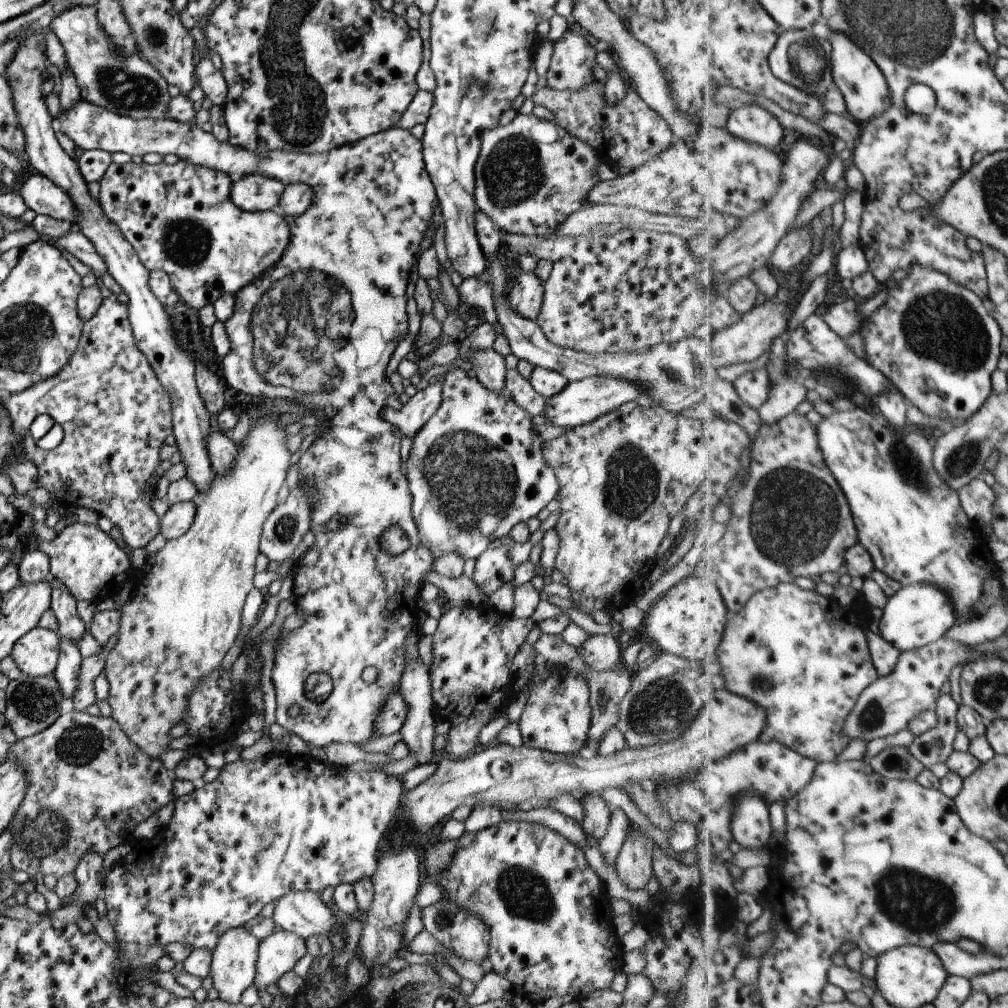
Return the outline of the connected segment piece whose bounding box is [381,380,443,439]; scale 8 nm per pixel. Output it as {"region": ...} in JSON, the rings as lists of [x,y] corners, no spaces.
{"region":[[[435,380],[433,384],[428,384],[423,390],[404,399],[399,410],[393,410],[393,408],[381,410],[381,418],[399,430],[400,438],[412,439],[439,406],[442,382],[443,380]]]}

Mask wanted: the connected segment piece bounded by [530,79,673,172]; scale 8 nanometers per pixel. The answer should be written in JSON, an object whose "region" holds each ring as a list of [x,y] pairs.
{"region":[[[625,79],[623,81],[626,86],[625,96],[621,100],[621,104],[617,102],[615,106],[607,106],[607,102],[603,98],[604,84],[596,80],[585,84],[583,88],[575,90],[575,92],[559,92],[544,86],[534,90],[530,100],[533,104],[539,104],[547,108],[553,114],[552,120],[555,121],[555,124],[558,124],[563,130],[570,133],[571,136],[587,142],[593,148],[594,154],[599,158],[601,163],[607,164],[613,170],[626,172],[641,166],[641,164],[645,164],[647,160],[653,158],[653,156],[657,156],[665,148],[668,149],[673,136],[669,132],[665,121],[653,109],[647,108],[647,104],[637,96],[636,89],[632,89]]]}

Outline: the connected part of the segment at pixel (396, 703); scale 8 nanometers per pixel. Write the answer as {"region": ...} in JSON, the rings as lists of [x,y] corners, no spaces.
{"region":[[[391,692],[381,708],[381,712],[375,716],[373,736],[389,736],[397,732],[403,726],[403,720],[407,716],[407,706],[399,692]]]}

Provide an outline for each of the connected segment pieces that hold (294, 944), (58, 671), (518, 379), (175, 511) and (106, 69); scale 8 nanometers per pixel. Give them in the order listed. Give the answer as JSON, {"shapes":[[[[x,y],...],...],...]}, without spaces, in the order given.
{"shapes":[[[[275,928],[269,936],[261,939],[253,979],[258,994],[262,995],[267,986],[276,984],[277,979],[289,972],[305,952],[305,941],[291,931]]],[[[59,636],[59,656],[57,664],[53,671],[57,688],[61,692],[61,696],[65,700],[71,700],[73,692],[75,692],[75,684],[77,684],[77,674],[82,657],[77,644],[73,644],[73,640],[67,640],[63,636]]],[[[515,368],[506,369],[504,374],[504,392],[509,395],[511,402],[527,412],[530,416],[537,416],[545,412],[545,398],[539,396],[528,380],[525,380]]],[[[193,501],[172,504],[158,519],[158,533],[166,541],[179,538],[191,526],[193,516]]],[[[94,5],[73,6],[61,10],[61,14],[57,14],[49,26],[63,47],[65,62],[79,88],[80,100],[134,119],[165,118],[170,100],[168,82],[137,53],[125,56],[121,50],[117,50],[97,24],[95,13]]]]}

